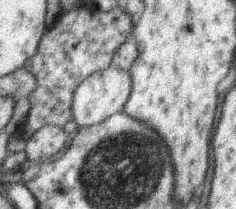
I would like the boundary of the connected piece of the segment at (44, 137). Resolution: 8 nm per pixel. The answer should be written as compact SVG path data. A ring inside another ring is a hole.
M45 126L38 129L27 141L24 149L28 165L36 162L47 162L53 155L57 155L65 143L68 134L63 128Z

